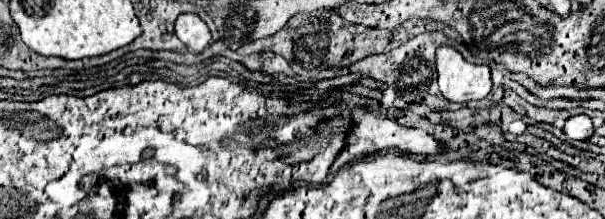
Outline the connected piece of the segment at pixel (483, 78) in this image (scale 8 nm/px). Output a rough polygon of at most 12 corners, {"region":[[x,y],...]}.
{"region":[[451,45],[435,51],[445,99],[479,101],[491,91],[489,65],[475,65]]}

